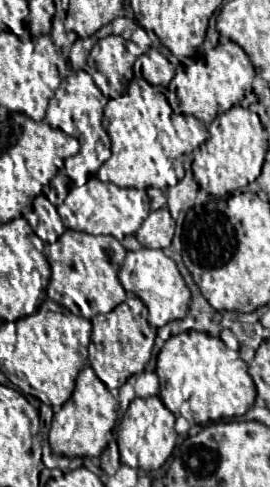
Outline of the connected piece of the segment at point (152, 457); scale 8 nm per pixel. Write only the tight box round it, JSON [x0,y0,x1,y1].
[117,397,177,471]

